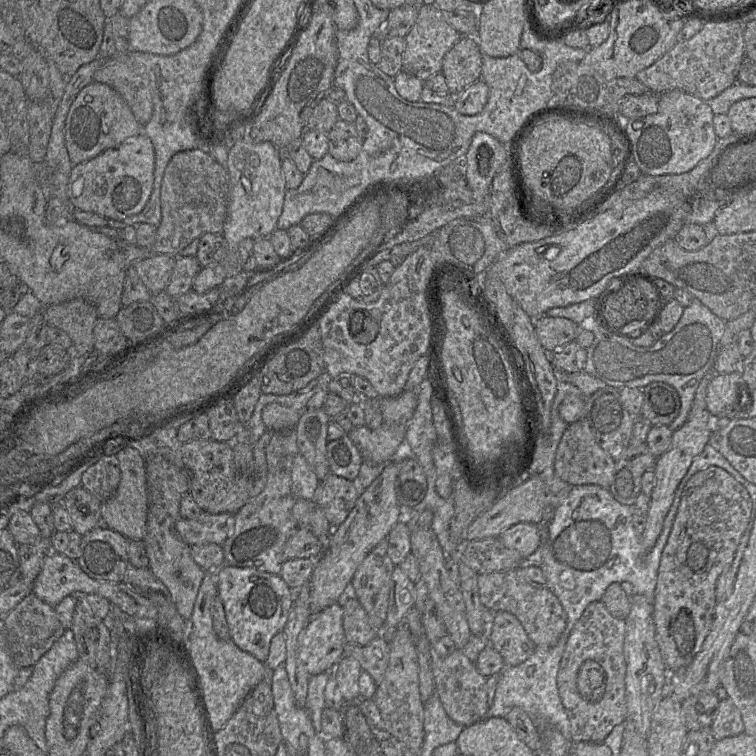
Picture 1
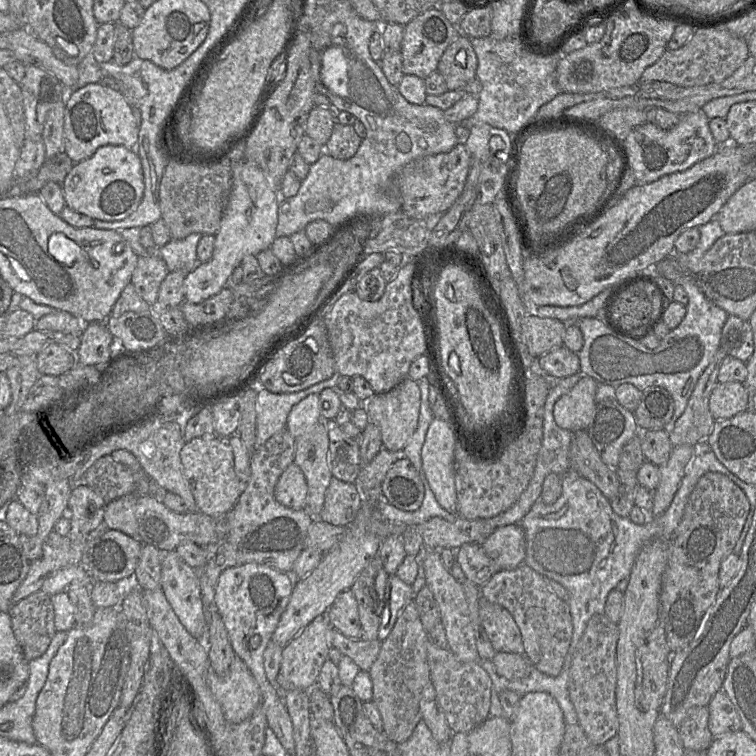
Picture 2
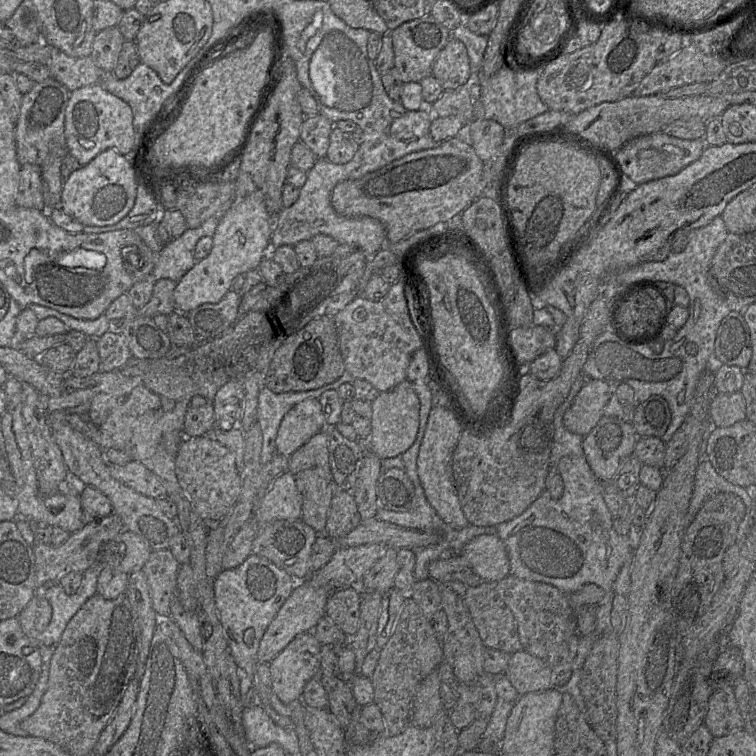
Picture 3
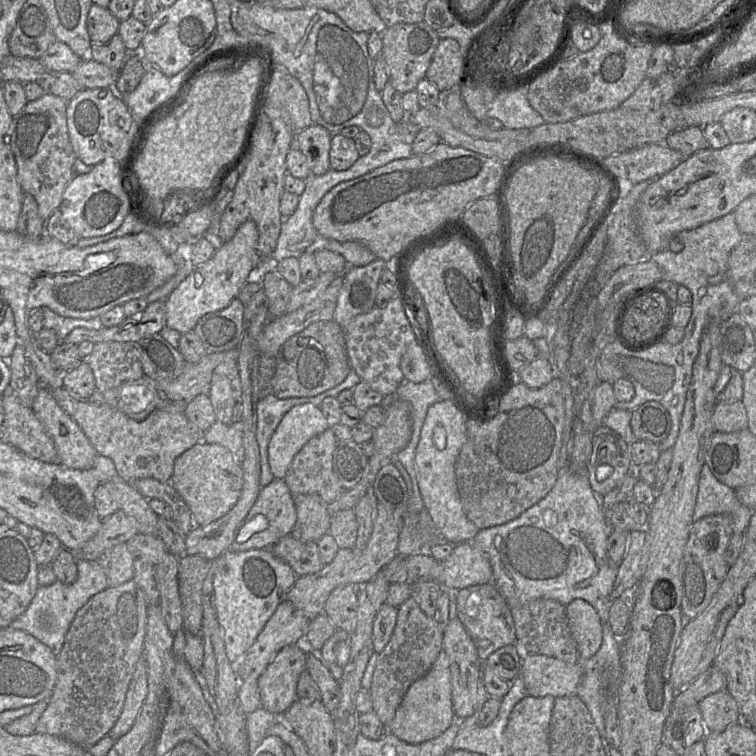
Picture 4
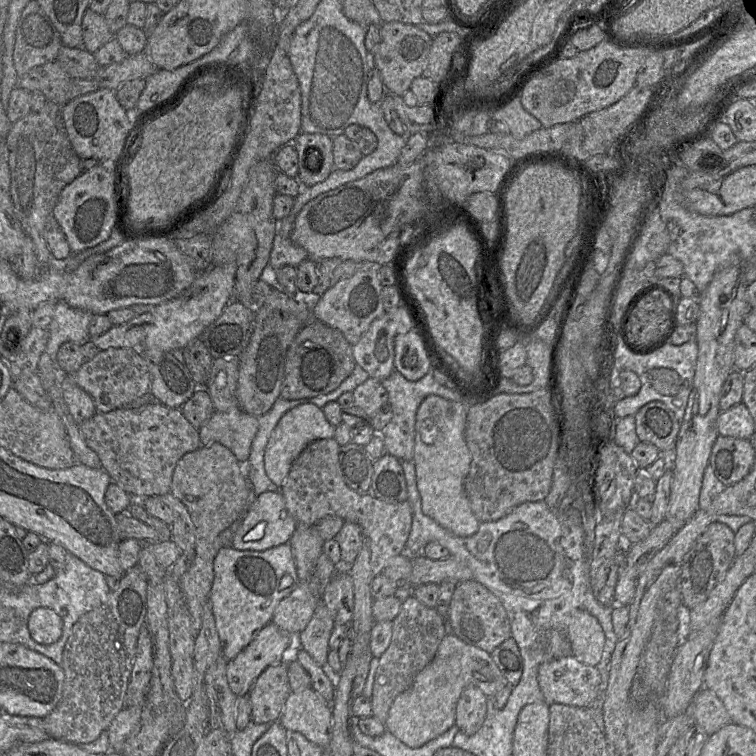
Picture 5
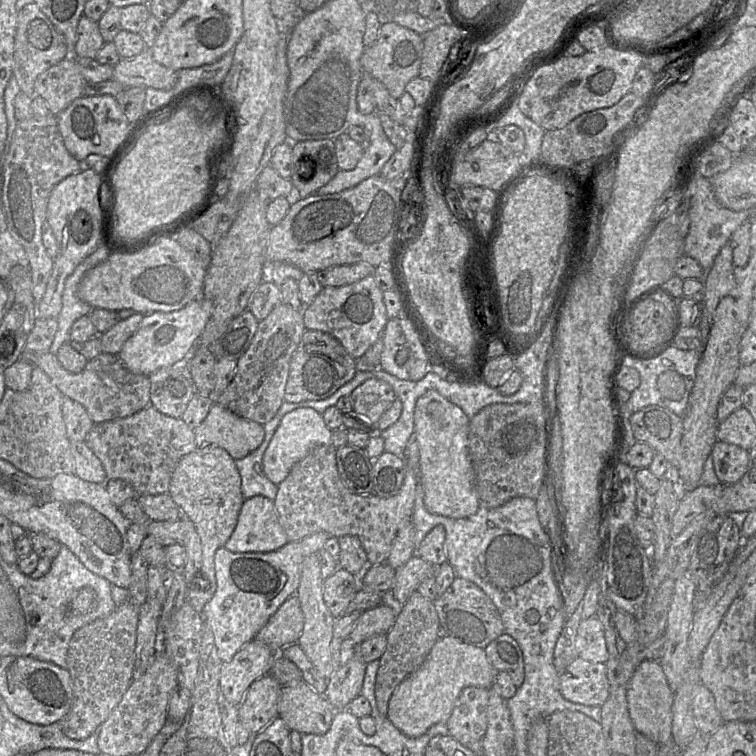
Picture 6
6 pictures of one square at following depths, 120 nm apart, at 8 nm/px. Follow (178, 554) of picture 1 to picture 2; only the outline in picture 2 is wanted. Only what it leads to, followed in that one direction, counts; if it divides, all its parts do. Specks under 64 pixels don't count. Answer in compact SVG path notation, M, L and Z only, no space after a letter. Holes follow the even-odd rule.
M175 550L162 551L160 587L181 624L199 640L205 627L199 571L186 564Z

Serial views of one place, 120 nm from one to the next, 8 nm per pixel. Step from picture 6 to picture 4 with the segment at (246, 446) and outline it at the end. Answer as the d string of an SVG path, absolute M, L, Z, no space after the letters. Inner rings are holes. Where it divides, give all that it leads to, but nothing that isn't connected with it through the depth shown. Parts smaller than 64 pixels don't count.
M215 421L204 433L203 441L226 447L235 457L236 462L242 464L245 458L243 446L243 423L224 424Z

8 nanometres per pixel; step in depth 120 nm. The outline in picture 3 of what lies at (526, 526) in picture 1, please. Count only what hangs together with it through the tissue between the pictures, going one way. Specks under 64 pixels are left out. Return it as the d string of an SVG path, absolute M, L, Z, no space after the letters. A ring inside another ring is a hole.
M482 534L457 552L470 564L483 582L497 583L510 574L504 543L496 534Z

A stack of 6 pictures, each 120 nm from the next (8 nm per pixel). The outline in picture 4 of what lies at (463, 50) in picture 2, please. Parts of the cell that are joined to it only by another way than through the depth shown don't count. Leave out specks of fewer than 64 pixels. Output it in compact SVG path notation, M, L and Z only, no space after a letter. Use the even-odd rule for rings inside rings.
M453 38L440 39L426 72L426 78L442 93L465 84L469 64L462 56L459 43Z

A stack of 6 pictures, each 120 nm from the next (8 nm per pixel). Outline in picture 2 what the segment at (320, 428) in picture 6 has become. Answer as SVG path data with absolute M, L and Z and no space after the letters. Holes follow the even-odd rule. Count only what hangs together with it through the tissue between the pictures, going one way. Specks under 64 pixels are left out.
M310 394L292 407L287 417L286 430L297 438L311 431L320 419L319 394Z

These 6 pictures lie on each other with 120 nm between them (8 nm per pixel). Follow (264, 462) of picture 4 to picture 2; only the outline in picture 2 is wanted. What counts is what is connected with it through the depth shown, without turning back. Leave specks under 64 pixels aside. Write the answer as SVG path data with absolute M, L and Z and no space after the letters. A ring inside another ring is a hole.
M335 373L330 379L294 393L274 394L258 387L255 450L270 437L286 429L287 417L294 405L310 394L320 394L326 388L336 387L339 378L340 375Z

